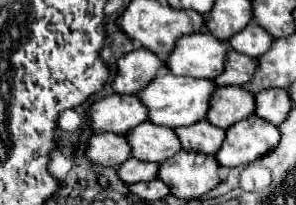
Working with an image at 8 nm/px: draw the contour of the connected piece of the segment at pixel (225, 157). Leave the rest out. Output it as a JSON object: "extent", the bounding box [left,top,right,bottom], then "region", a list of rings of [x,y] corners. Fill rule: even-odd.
{"extent":[215,114,279,168],"region":[[[251,114],[225,130],[225,140],[215,152],[215,158],[221,166],[235,168],[267,154],[275,148],[275,142],[279,142],[279,130]]]}

